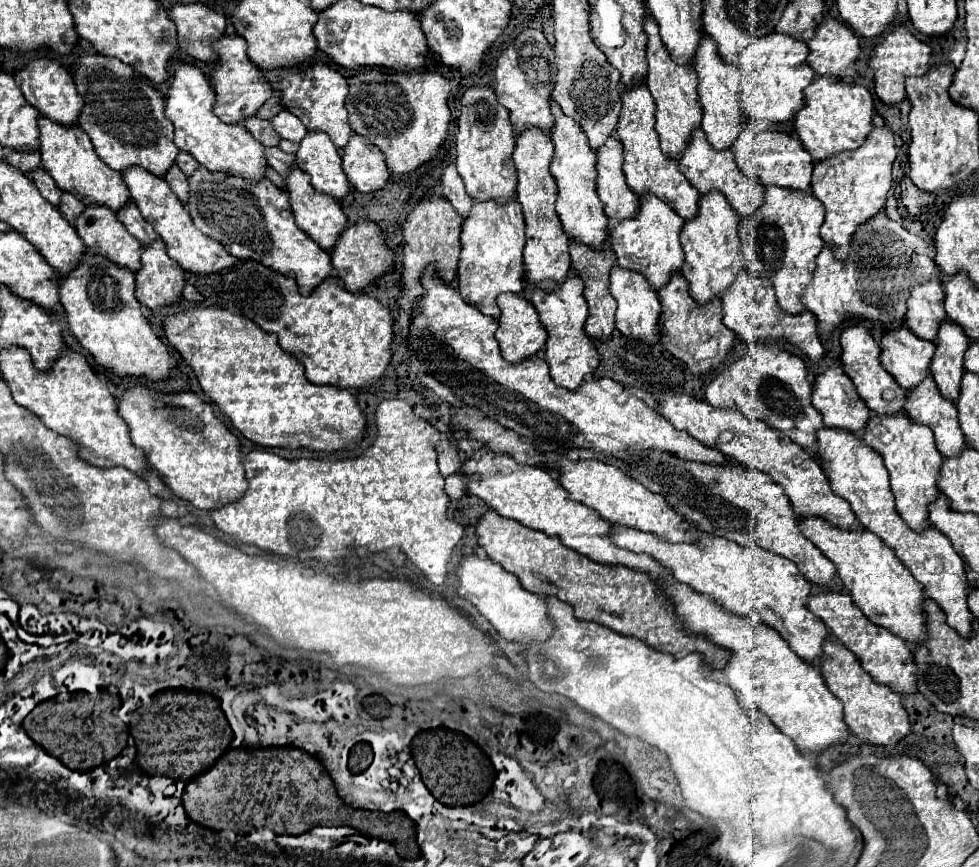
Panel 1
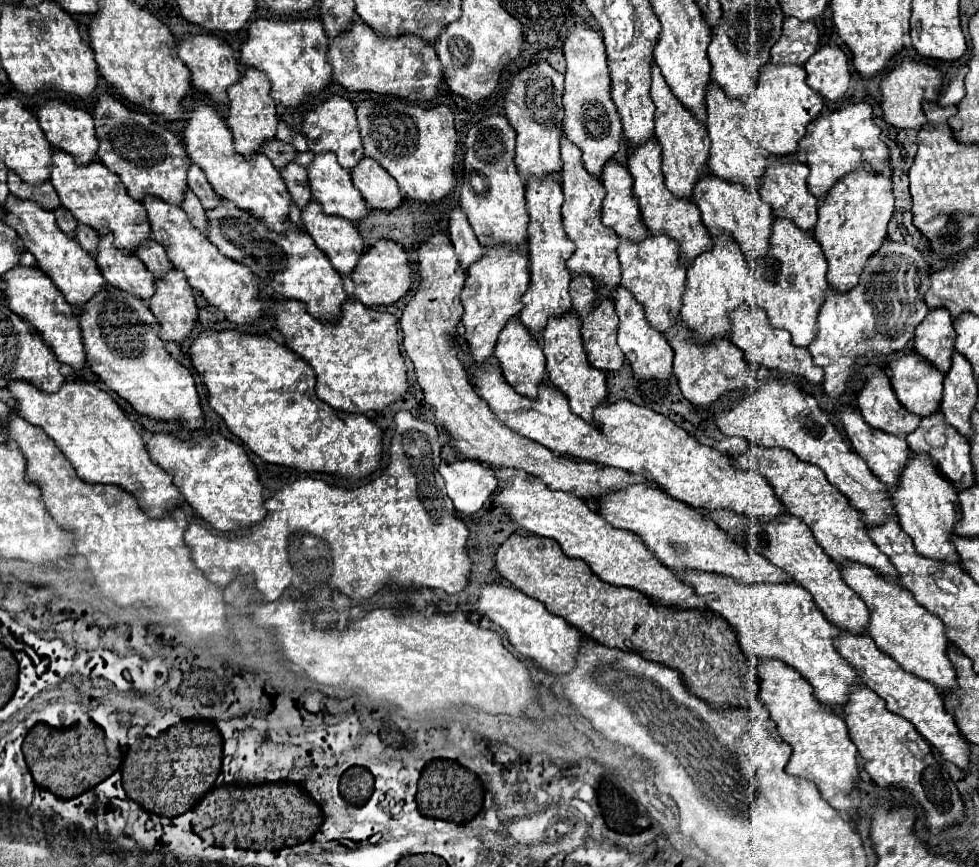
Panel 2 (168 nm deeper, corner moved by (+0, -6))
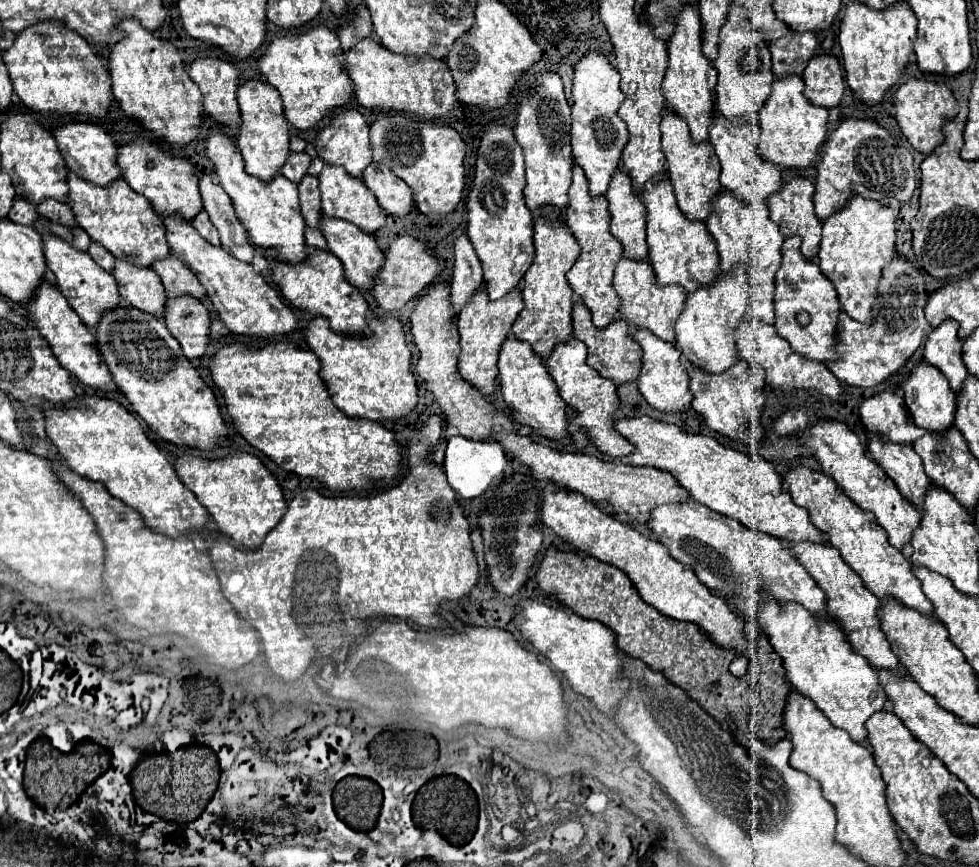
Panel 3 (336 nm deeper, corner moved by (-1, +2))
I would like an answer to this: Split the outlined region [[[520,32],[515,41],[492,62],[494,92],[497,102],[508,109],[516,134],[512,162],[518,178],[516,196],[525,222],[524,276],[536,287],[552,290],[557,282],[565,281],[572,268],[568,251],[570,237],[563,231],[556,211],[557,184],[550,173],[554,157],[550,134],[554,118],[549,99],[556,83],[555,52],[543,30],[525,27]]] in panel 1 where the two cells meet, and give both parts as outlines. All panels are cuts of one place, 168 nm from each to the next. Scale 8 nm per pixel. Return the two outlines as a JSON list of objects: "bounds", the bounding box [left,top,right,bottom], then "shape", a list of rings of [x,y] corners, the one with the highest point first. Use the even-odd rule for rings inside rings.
[{"bounds":[492,27,556,134],"shape":[[[525,27],[520,32],[515,41],[492,62],[496,99],[508,109],[515,134],[519,134],[527,125],[539,127],[551,134],[554,118],[549,99],[556,83],[555,52],[553,46],[547,42],[543,30]]]},{"bounds":[512,125,572,290],"shape":[[[527,125],[516,134],[512,162],[518,178],[516,196],[521,203],[525,222],[524,276],[543,290],[552,290],[557,282],[565,281],[572,268],[568,251],[570,237],[563,231],[556,211],[557,184],[550,173],[553,157],[554,146],[550,134],[539,127]]]}]

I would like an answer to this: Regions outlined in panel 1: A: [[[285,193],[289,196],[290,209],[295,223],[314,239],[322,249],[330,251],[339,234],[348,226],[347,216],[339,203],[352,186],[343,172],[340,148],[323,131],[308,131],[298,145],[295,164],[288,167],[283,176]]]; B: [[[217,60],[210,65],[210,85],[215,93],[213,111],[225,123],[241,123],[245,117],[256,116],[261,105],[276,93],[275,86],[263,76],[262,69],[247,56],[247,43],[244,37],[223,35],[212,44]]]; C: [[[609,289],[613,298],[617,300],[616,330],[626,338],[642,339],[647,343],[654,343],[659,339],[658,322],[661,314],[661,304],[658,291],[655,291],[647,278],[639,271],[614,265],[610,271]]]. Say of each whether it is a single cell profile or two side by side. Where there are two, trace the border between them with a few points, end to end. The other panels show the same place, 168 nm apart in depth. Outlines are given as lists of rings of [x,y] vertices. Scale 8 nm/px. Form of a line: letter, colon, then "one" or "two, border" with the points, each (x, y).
A: two, border (295, 164), (307, 175), (310, 184), (315, 189), (325, 192), (338, 200)
B: one
C: one

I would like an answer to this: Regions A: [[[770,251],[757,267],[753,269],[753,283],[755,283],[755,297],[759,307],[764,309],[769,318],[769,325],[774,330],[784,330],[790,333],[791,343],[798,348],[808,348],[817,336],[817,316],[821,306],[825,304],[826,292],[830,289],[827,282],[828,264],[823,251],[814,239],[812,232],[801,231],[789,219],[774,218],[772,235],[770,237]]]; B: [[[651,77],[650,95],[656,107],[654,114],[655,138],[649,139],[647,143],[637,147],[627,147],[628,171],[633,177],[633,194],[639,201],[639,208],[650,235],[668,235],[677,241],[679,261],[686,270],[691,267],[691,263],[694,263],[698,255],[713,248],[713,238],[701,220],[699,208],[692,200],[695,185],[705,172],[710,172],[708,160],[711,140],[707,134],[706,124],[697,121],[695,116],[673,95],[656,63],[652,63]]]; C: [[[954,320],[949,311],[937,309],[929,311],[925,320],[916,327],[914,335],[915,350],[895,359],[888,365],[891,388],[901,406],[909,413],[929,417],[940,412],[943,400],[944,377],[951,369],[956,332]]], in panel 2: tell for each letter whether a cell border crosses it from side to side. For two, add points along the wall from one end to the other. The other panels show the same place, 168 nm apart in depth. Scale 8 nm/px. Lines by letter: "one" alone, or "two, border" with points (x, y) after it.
A: one
B: two, border (655, 137), (661, 147), (661, 169), (664, 184), (677, 197), (691, 200)
C: two, border (914, 352), (916, 351), (926, 358), (944, 374)

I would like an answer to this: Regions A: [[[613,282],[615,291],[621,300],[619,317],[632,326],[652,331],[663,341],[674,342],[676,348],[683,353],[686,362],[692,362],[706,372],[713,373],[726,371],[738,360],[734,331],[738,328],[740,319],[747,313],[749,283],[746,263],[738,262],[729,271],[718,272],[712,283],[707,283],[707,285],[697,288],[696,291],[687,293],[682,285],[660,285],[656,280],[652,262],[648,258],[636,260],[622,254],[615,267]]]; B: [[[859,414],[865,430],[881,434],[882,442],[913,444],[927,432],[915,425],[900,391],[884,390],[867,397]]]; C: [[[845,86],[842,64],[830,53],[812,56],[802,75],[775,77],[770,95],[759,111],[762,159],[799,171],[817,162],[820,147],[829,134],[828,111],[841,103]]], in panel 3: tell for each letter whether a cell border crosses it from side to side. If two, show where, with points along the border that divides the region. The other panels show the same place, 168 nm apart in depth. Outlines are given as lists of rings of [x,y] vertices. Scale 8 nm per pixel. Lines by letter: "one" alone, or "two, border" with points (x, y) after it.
A: two, border (687, 293), (683, 308), (674, 323), (674, 341)
B: one
C: two, border (801, 75), (805, 96), (814, 104), (822, 107), (825, 106), (828, 109)

